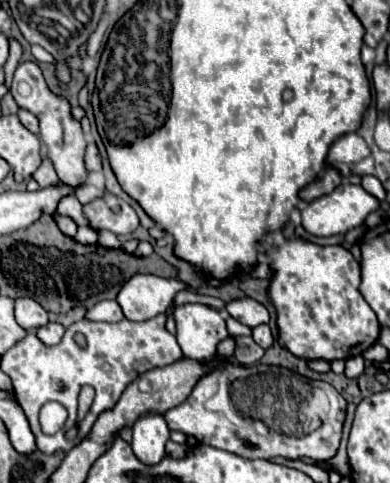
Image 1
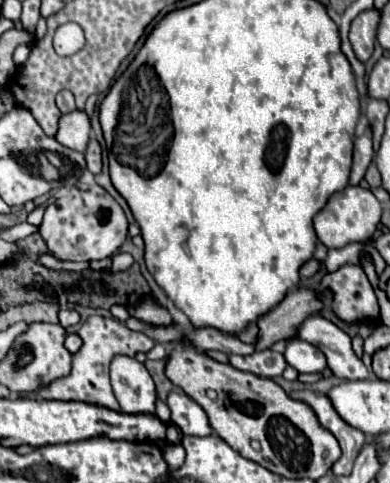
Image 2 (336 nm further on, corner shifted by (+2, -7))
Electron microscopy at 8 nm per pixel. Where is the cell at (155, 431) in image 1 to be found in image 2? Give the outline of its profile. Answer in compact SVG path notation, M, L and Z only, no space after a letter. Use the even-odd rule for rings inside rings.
M115 357L111 361L111 385L123 413L153 415L157 389L145 365L133 357Z

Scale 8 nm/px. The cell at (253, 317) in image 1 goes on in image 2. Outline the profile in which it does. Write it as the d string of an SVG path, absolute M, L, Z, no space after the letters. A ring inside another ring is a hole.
M307 317L299 327L297 335L301 341L307 341L319 347L327 357L327 367L335 377L341 379L365 379L369 377L369 369L355 357L351 349L351 339L337 325L323 317Z

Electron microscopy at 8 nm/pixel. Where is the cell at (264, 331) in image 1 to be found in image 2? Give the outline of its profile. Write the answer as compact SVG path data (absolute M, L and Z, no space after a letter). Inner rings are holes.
M301 339L287 341L287 349L283 357L299 373L321 373L327 367L323 351L319 351L315 345Z

